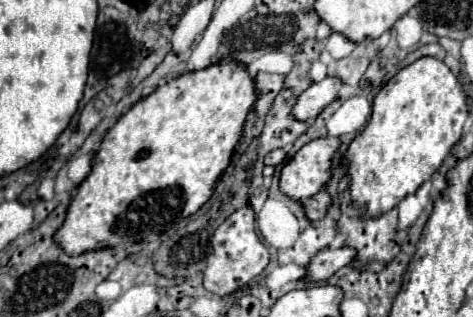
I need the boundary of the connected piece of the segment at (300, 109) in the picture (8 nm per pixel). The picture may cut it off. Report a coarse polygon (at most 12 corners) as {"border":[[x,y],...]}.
{"border":[[341,79],[311,83],[295,101],[291,117],[313,121],[341,89]]}

